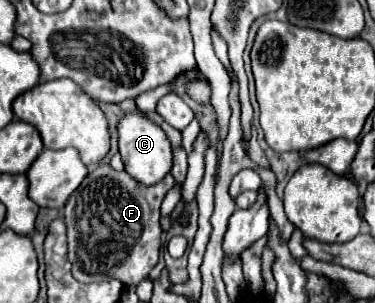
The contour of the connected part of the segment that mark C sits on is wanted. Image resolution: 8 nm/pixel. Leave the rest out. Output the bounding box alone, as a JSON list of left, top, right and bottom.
[118,111,172,185]

